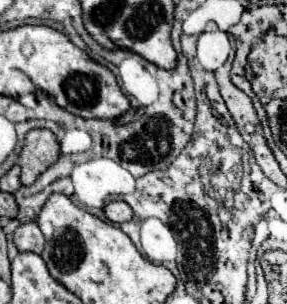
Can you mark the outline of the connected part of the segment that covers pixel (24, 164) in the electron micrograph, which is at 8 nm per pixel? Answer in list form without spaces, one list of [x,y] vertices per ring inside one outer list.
[[[30,130],[26,134],[26,144],[18,156],[22,168],[20,182],[30,186],[38,174],[52,166],[60,158],[60,144],[50,130]]]

